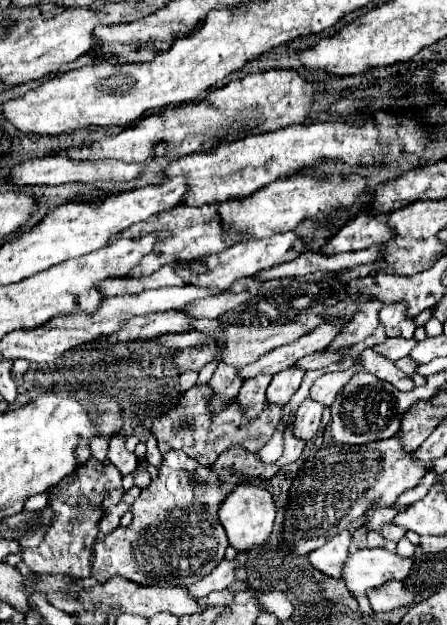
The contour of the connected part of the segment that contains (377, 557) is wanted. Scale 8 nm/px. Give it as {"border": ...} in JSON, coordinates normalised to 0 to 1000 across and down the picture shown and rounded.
{"border":[[[810,877],[779,890],[765,922],[774,938],[792,950],[819,950],[819,944],[846,941],[868,928],[908,928],[922,912],[922,893],[895,893],[868,880]]]}

